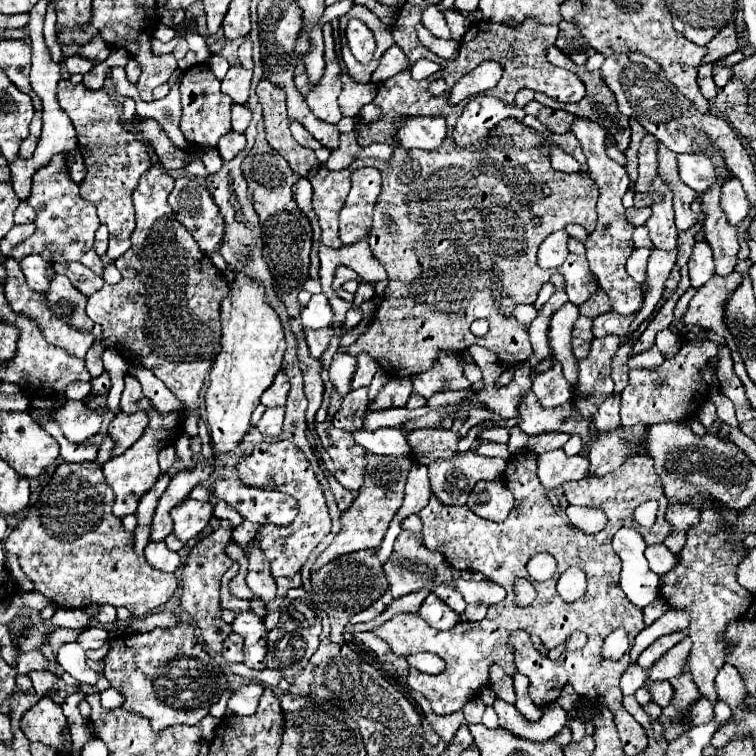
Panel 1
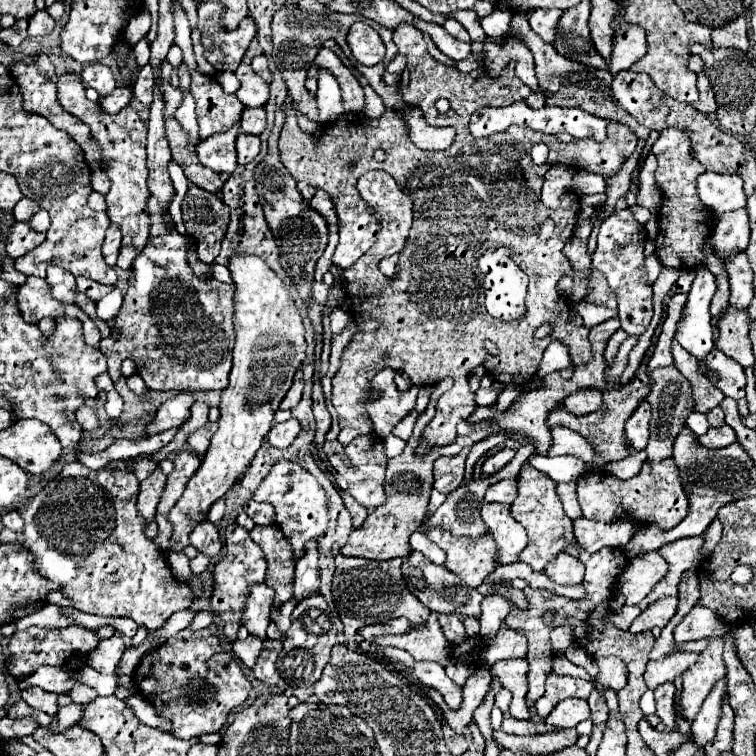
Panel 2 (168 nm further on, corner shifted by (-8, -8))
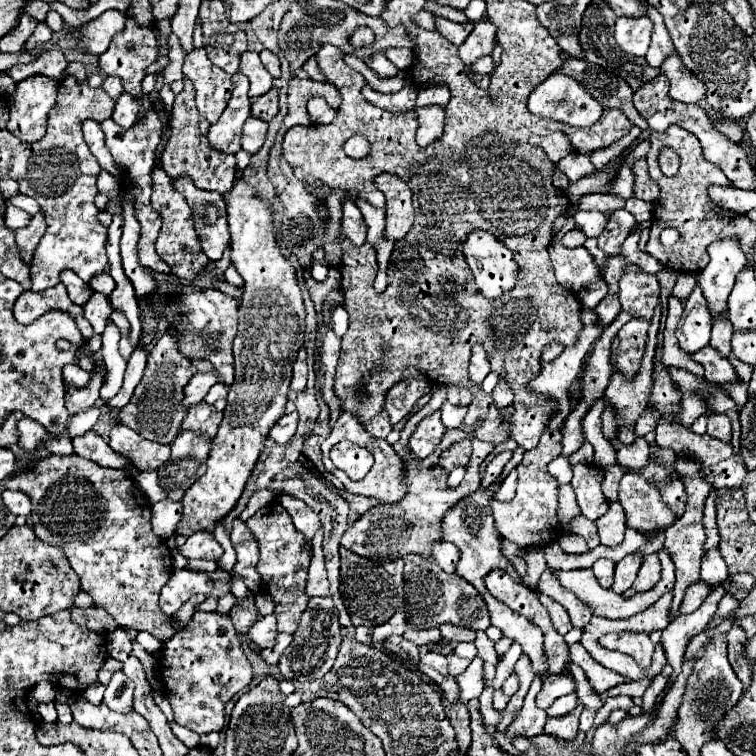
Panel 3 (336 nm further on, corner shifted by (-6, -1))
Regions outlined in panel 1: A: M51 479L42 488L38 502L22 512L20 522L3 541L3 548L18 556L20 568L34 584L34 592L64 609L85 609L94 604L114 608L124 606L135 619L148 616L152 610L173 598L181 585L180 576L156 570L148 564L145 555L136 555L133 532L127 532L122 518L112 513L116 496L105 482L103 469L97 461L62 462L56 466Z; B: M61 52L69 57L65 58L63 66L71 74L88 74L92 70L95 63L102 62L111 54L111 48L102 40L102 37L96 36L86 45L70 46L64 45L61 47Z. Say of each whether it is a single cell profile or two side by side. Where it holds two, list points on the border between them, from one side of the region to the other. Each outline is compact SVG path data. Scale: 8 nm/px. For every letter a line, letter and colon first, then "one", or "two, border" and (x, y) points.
A: one
B: two, border (68, 55), (78, 54), (94, 63)

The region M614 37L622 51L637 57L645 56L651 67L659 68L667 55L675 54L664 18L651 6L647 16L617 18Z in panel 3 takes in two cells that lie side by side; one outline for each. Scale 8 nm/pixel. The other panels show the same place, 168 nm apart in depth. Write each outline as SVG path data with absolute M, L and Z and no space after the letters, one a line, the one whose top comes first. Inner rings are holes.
M649 6L647 16L652 21L653 31L650 48L646 52L645 58L651 67L659 68L667 55L675 54L675 47L662 15L659 15L654 7Z
M648 16L640 18L620 17L615 23L616 44L626 54L643 57L648 52L653 31Z

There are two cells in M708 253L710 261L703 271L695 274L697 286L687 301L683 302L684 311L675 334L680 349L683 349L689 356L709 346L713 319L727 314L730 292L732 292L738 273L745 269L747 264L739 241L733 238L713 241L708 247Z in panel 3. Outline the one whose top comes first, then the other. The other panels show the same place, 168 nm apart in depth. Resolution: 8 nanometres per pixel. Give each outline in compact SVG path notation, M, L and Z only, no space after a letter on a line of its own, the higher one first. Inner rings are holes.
M733 238L713 241L708 253L710 261L703 271L695 274L695 279L713 320L727 314L730 292L747 259L739 241Z
M699 286L694 288L687 301L683 302L683 305L684 311L675 336L680 349L691 356L709 346L713 320L711 320L706 299L703 298Z

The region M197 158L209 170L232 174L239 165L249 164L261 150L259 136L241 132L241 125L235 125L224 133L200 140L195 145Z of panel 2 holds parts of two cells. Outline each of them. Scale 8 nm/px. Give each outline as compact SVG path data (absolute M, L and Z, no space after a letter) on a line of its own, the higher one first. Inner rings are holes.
M235 125L230 131L200 140L198 145L195 145L199 162L213 172L232 174L239 166L235 148L239 133L241 133L241 125Z
M239 133L235 143L237 153L237 164L249 164L256 159L256 155L261 150L261 140L259 136L253 134Z

